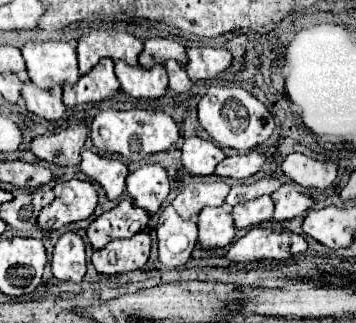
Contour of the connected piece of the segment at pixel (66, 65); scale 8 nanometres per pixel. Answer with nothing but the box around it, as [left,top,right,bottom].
[22,42,80,90]

